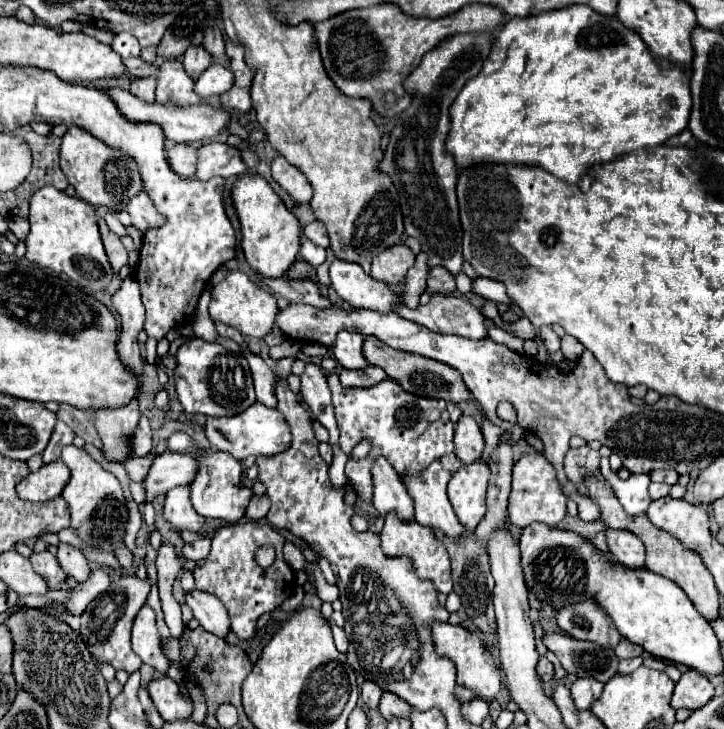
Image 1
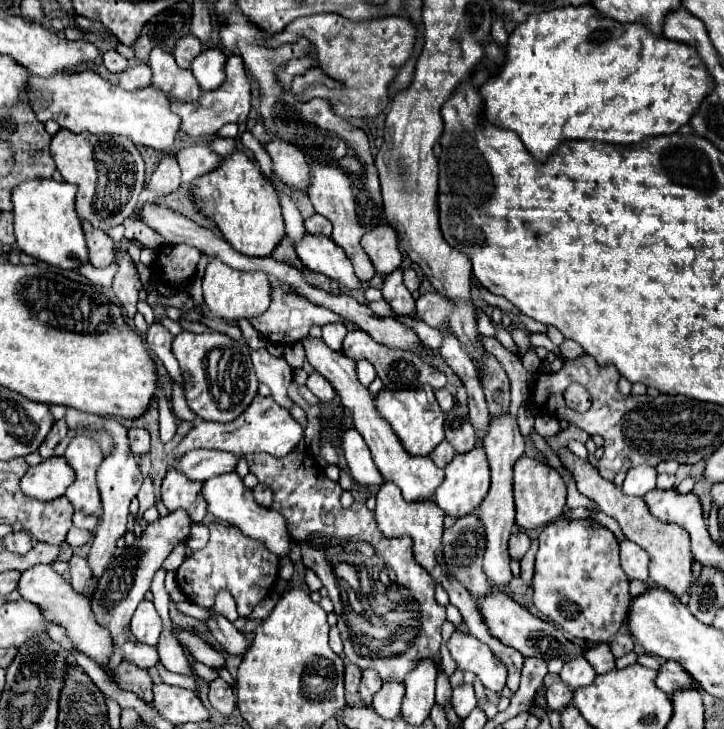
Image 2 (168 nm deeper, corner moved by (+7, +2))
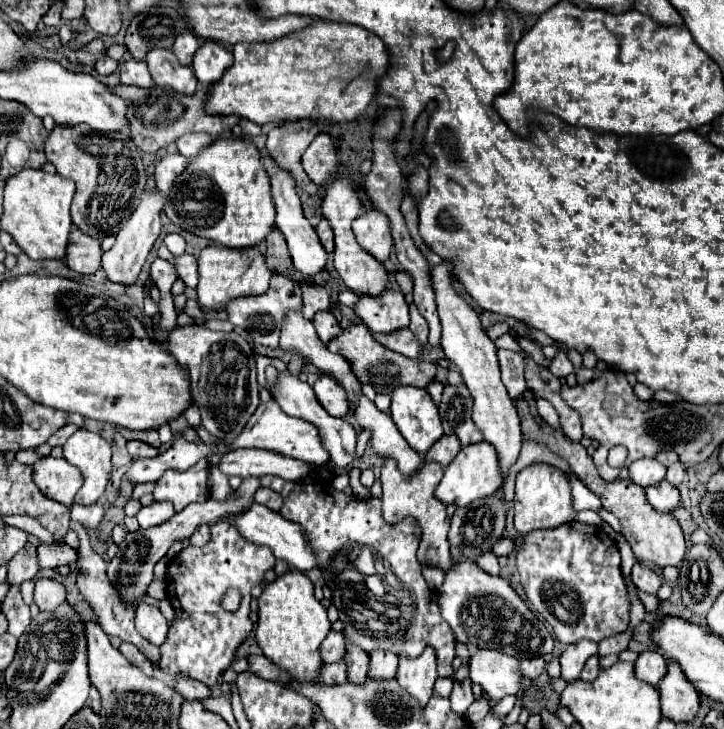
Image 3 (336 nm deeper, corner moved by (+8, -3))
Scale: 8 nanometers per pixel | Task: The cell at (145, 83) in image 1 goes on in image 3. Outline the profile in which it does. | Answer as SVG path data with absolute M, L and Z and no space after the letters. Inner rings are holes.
M126 59L120 65L120 83L122 85L136 85L136 87L150 87L154 85L148 67L144 61Z

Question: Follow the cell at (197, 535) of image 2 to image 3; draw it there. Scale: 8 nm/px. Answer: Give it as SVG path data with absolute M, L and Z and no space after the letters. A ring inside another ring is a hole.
M200 525L194 531L194 535L190 537L190 545L196 545L196 547L204 547L208 541L210 541L210 527L208 525Z

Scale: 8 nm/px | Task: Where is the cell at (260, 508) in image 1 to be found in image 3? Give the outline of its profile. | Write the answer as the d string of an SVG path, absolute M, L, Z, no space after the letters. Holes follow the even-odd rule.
M260 487L260 489L256 491L254 501L270 507L272 511L280 511L280 507L282 507L282 497L280 497L276 491L270 491L270 489L264 489L264 487Z

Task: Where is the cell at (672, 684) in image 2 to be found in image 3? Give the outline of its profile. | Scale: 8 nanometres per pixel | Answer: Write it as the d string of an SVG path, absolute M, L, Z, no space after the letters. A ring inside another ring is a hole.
M644 651L636 661L636 677L650 685L658 685L668 671L668 661L658 651Z

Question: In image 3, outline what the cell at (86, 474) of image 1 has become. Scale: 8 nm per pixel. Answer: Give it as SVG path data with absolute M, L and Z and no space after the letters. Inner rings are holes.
M78 429L64 445L64 459L80 469L84 485L76 493L74 503L94 505L108 485L110 475L110 445L96 433Z

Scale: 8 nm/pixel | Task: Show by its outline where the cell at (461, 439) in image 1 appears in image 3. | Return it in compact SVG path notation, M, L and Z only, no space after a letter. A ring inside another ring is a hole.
M464 383L446 385L442 393L442 403L438 405L444 435L454 433L460 439L460 445L472 445L482 441L482 433L472 421L472 397Z

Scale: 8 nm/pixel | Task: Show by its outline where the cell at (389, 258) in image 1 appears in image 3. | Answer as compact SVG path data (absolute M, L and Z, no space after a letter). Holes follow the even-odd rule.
M372 209L372 211L364 213L362 217L358 217L352 223L352 229L358 239L358 245L364 251L374 255L374 259L380 259L380 263L388 261L394 239L392 239L392 231L390 231L390 221L382 211Z

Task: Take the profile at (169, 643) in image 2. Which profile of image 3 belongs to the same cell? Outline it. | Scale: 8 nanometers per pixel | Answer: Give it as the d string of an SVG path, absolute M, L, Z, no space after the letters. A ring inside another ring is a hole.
M82 533L78 535L80 537L80 549L78 549L78 577L76 577L76 587L80 591L80 595L88 601L88 605L92 607L96 619L98 619L98 625L106 631L106 635L110 637L120 637L122 641L128 641L132 645L136 645L152 663L158 661L160 657L160 649L156 645L152 645L150 641L146 641L142 635L138 635L136 627L134 627L134 609L132 607L122 607L124 603L118 599L112 583L108 581L106 577L106 563L104 559L92 551L90 547L90 539L88 539L88 533Z

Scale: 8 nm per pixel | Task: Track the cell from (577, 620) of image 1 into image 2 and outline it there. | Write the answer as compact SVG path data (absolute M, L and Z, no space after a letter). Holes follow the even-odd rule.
M559 520L547 524L539 534L539 552L535 558L533 572L533 604L551 622L561 626L575 638L585 642L611 642L627 618L631 596L629 578L619 564L619 542L615 536L599 522L587 520Z

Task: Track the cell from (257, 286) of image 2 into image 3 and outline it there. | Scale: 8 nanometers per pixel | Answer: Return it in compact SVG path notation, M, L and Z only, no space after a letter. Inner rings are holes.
M208 245L198 255L198 271L200 271L200 283L196 287L198 301L204 309L214 309L214 311L224 309L226 303L238 297L266 293L270 287L270 277L272 277L258 247L228 249L222 245Z

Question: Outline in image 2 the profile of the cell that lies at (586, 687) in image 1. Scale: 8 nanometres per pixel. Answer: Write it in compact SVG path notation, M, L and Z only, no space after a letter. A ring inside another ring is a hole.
M575 656L573 660L565 662L563 670L559 672L561 680L571 688L579 688L579 686L589 686L593 680L595 680L595 670L593 666L583 658L583 656Z

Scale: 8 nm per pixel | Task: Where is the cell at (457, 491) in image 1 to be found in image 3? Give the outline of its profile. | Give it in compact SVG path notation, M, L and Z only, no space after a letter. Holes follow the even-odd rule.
M474 443L470 447L462 447L454 461L444 469L444 477L436 487L436 499L444 505L454 503L456 507L468 507L474 499L484 499L486 495L494 495L502 485L502 475L498 467L498 457L490 443Z

